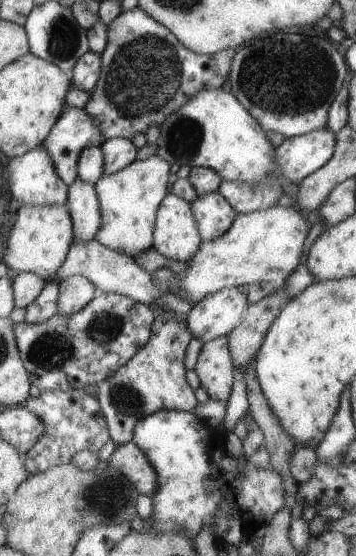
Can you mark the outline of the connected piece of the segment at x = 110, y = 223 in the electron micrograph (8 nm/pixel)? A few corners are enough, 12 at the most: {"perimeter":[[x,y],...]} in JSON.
{"perimeter":[[154,154],[95,183],[94,240],[152,248],[171,163]]}

